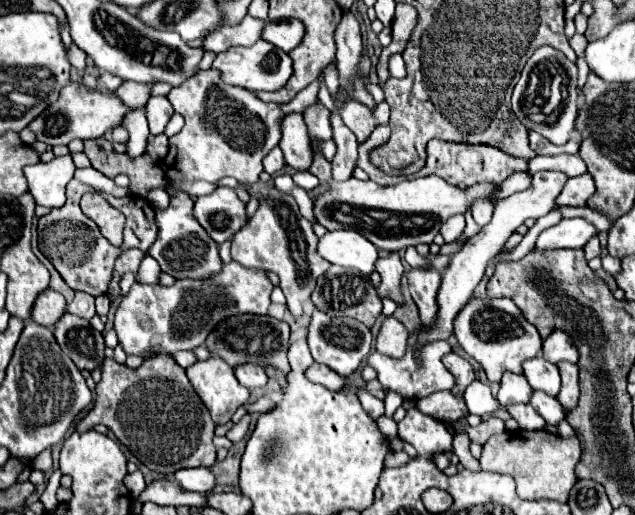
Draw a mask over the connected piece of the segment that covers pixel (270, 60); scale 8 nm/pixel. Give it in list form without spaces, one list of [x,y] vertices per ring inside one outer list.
[[[258,40],[254,46],[232,46],[230,50],[218,54],[212,66],[222,72],[222,78],[226,84],[242,86],[250,92],[276,92],[276,90],[284,88],[284,84],[288,82],[288,78],[292,76],[292,70],[294,70],[292,58],[284,50],[272,46],[266,40]]]

